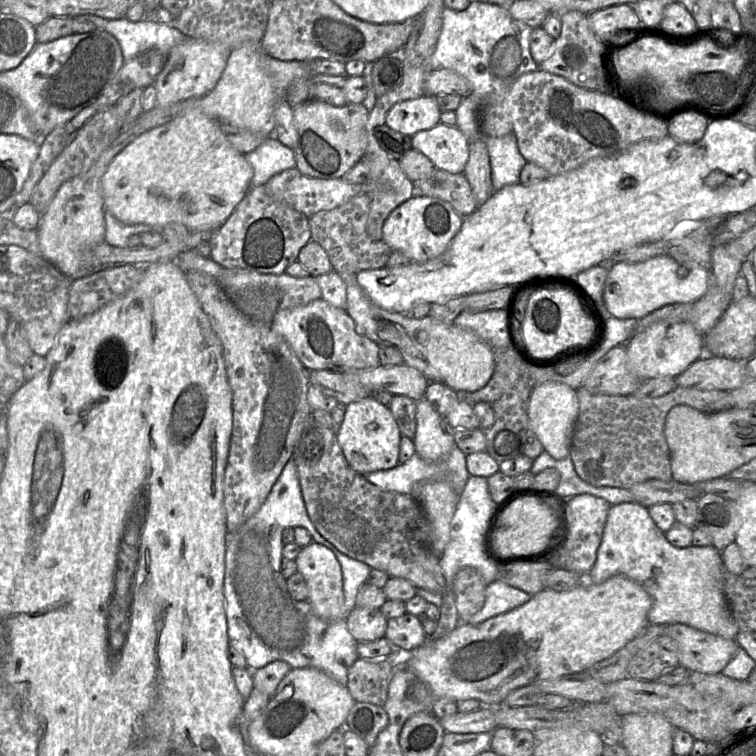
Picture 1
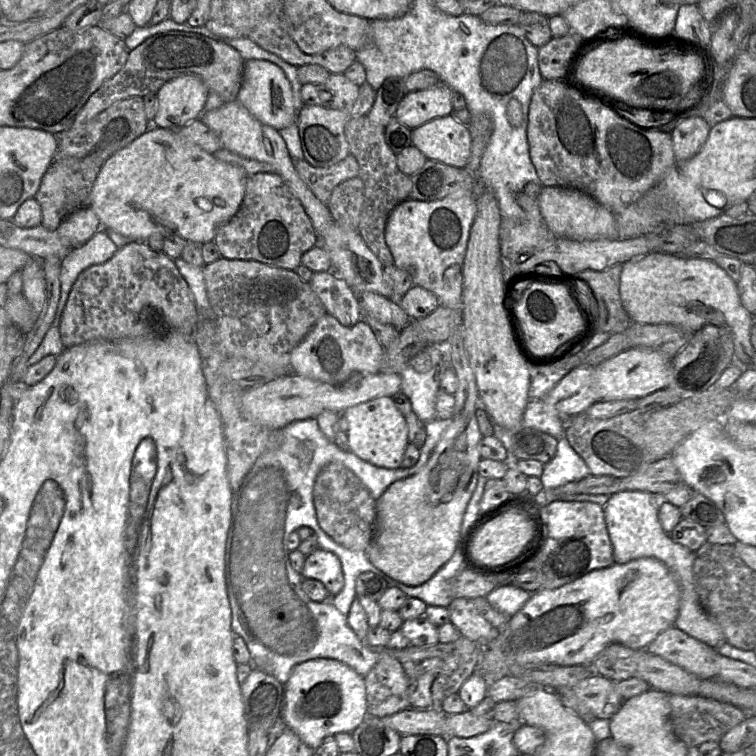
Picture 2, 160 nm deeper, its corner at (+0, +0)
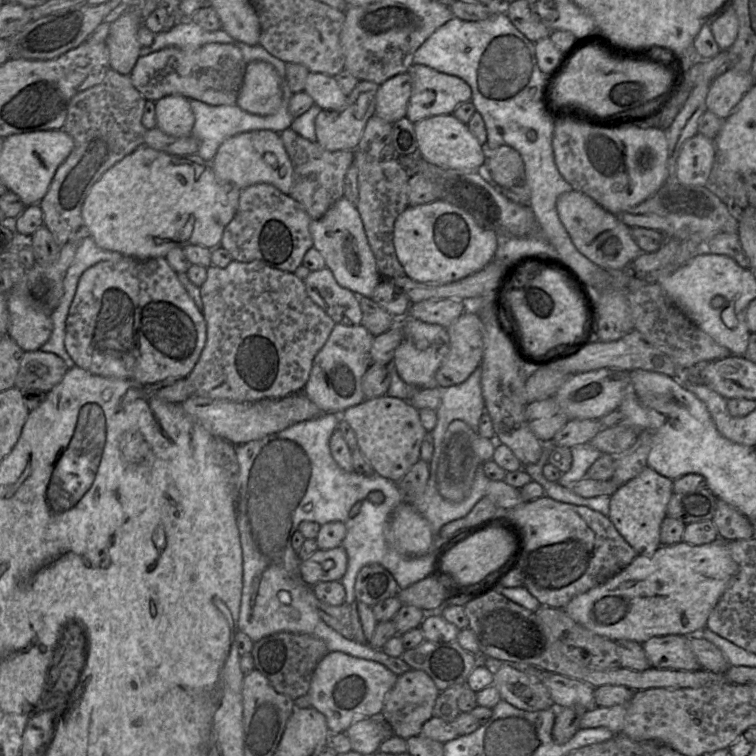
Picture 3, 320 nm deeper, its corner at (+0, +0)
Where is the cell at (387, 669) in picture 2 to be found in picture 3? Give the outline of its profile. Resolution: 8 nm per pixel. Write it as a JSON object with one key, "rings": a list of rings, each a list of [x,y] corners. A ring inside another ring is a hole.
{"rings":[[[411,669],[398,676],[385,697],[380,715],[390,724],[395,736],[408,739],[419,735],[423,725],[433,717],[433,709],[439,694],[440,690],[428,674],[423,670]]]}

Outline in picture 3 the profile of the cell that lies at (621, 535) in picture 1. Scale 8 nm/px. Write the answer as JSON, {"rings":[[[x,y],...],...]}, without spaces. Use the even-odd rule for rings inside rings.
{"rings":[[[646,466],[610,497],[609,519],[638,555],[653,553],[662,546],[660,528],[672,495],[673,480]]]}

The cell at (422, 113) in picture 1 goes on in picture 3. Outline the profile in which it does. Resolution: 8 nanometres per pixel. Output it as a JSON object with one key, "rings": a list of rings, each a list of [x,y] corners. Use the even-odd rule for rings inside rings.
{"rings":[[[412,64],[407,72],[412,78],[412,94],[406,118],[413,124],[431,116],[453,114],[458,105],[472,101],[470,85],[458,76],[440,72],[423,64]]]}

